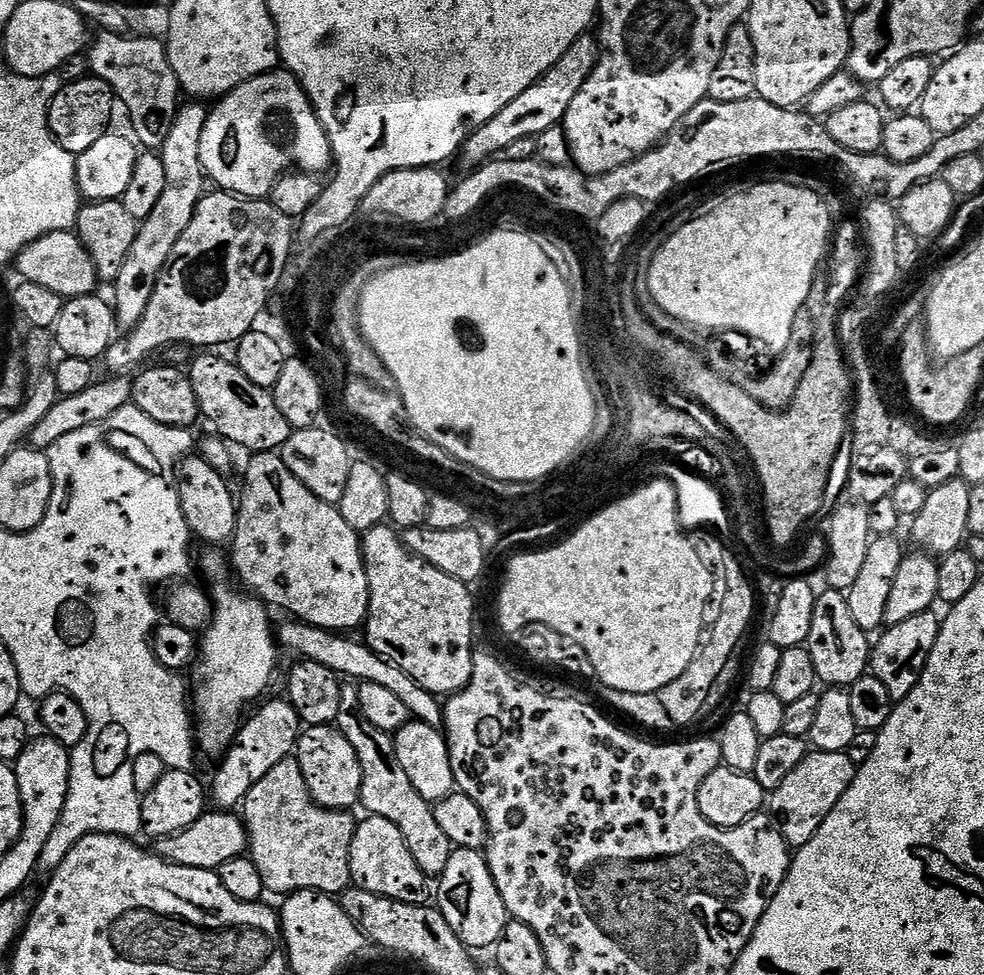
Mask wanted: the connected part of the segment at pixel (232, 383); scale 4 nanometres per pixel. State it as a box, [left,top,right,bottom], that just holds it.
[187,354,294,453]

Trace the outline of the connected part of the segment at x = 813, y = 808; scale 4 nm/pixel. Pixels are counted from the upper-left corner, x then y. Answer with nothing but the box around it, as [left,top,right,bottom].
[770,751,858,850]

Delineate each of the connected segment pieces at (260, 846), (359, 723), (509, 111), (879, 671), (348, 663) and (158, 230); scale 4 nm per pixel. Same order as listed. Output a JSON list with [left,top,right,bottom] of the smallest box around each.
[[242,755,358,898],[335,682,454,878],[458,34,598,170],[870,610,941,702],[278,618,444,728],[114,102,209,330]]

